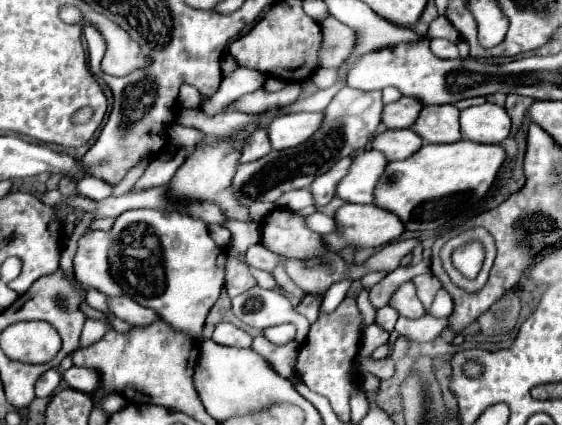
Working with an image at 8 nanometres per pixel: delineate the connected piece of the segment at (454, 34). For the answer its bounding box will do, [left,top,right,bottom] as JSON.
[428,16,458,42]

